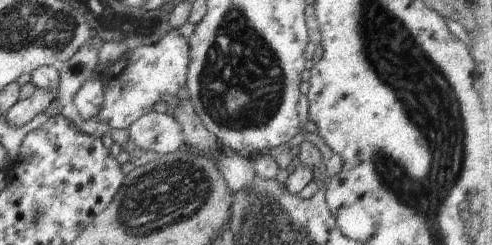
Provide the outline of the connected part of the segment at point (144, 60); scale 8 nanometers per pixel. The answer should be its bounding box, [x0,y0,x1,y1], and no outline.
[78,29,189,138]

